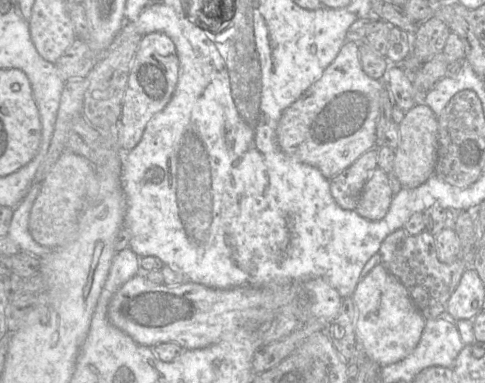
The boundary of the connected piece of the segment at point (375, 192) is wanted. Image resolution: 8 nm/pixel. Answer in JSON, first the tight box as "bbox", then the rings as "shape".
{"bbox":[355,167,393,221],"shape":[[[377,167],[367,180],[355,211],[367,220],[379,221],[387,214],[393,197],[388,174]]]}

